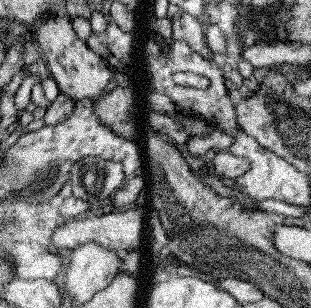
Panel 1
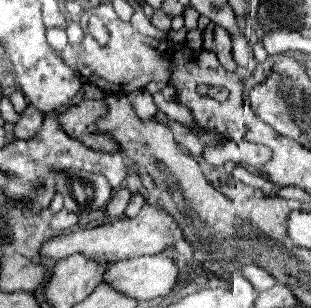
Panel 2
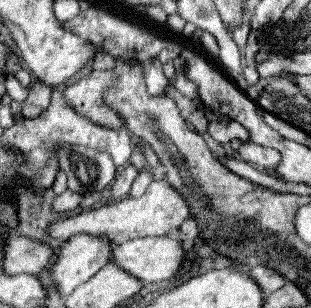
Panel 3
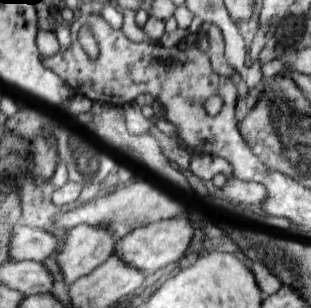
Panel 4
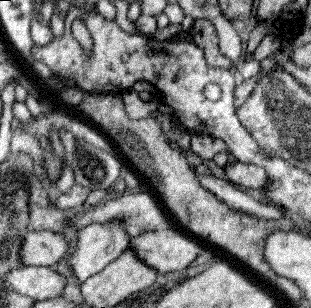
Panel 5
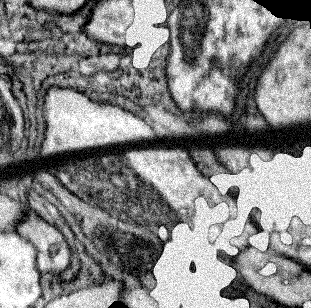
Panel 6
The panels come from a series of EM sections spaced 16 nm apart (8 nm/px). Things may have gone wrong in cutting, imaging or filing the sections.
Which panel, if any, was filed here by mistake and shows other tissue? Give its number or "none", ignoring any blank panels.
6

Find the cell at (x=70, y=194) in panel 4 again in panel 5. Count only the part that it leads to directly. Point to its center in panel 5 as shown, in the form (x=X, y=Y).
(x=76, y=198)

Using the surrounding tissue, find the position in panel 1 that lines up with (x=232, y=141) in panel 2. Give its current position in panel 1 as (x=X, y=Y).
(x=218, y=129)

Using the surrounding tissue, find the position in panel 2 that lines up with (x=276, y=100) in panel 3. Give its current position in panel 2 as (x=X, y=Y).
(x=281, y=80)

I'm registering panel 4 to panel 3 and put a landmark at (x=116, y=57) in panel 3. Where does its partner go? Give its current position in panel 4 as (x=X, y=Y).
(x=94, y=100)

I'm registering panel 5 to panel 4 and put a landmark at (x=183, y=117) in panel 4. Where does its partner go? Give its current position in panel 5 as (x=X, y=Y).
(x=182, y=100)

